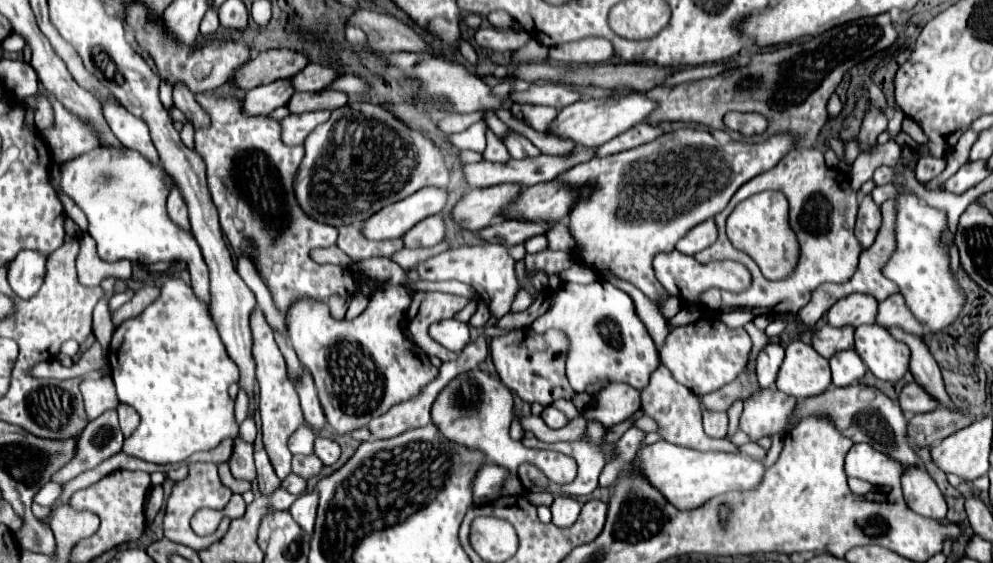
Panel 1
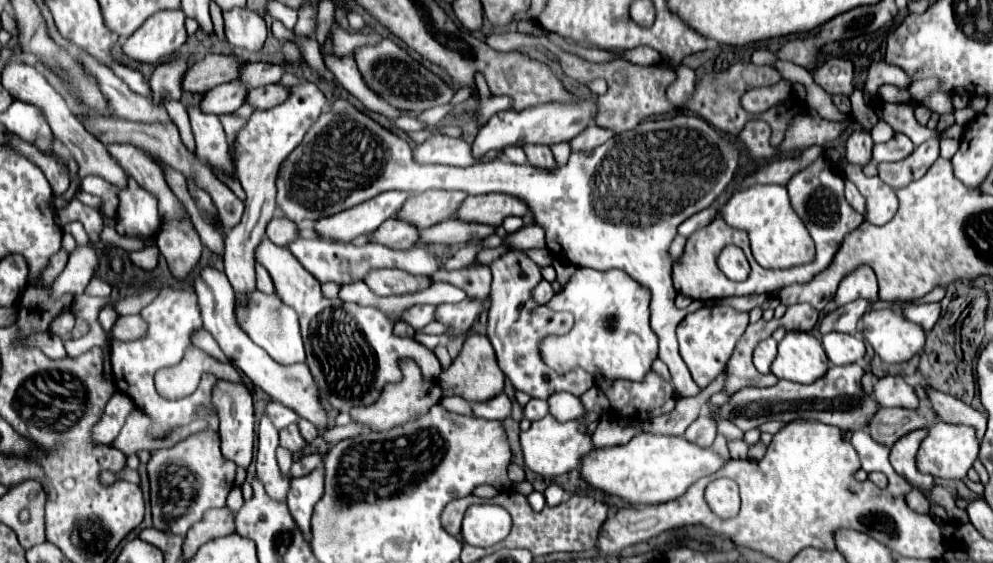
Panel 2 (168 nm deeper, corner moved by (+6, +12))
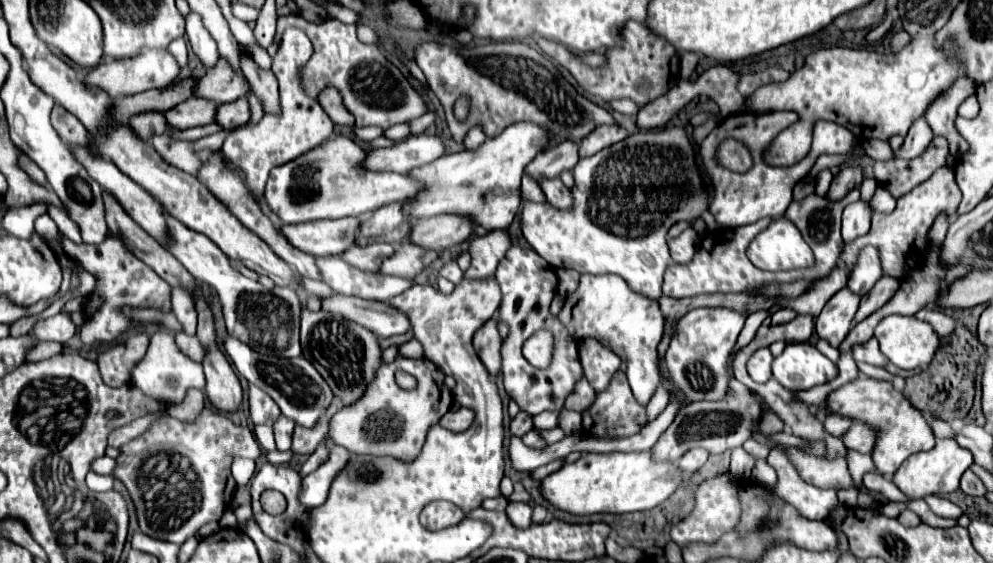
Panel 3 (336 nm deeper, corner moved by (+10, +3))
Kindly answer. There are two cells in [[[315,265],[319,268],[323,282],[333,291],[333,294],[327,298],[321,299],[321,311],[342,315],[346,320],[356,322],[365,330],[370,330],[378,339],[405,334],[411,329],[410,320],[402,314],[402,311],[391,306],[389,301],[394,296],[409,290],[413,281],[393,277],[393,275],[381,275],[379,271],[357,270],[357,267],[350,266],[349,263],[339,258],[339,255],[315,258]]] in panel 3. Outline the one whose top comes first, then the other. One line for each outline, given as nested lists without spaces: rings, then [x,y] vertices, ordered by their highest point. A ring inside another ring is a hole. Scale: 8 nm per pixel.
[[[339,255],[315,258],[315,265],[319,268],[320,276],[333,293],[371,301],[390,301],[409,290],[413,281],[381,275],[379,271],[357,270],[350,266]]]
[[[333,293],[321,299],[321,311],[342,315],[370,330],[378,339],[405,334],[411,329],[410,320],[389,301],[371,301]]]

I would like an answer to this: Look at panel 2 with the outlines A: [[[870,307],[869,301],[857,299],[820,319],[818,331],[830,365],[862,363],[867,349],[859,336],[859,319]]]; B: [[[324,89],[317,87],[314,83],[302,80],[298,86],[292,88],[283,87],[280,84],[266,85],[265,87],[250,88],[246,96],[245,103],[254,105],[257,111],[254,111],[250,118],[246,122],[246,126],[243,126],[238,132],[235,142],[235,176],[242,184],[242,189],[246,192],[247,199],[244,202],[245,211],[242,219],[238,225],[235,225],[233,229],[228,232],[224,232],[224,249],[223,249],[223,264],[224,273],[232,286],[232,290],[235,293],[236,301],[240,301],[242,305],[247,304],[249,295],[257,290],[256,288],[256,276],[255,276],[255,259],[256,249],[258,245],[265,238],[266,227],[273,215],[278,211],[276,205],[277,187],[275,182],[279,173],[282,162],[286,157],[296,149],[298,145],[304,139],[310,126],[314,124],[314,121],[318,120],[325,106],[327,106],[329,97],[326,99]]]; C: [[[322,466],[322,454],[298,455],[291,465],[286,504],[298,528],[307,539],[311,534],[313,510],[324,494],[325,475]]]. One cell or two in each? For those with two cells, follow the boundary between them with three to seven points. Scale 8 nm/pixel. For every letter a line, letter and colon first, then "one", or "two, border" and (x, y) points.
A: two, border (823, 335), (833, 331), (858, 335)
B: two, border (290, 88), (289, 95), (284, 102), (257, 110)
C: two, border (321, 467), (314, 468), (305, 475), (291, 478)

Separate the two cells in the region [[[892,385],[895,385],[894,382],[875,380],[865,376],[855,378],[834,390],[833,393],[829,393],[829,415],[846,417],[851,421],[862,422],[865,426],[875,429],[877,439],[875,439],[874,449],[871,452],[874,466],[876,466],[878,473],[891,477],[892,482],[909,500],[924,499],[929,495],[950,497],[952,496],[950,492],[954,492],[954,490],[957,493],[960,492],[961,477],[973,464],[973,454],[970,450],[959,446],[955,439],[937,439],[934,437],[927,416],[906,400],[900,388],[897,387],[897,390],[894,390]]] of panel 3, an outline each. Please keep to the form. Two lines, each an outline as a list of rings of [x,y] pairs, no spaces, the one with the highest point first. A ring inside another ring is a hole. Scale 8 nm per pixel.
[[[860,376],[828,395],[829,415],[846,417],[875,429],[877,439],[871,457],[878,473],[886,477],[892,477],[909,456],[932,450],[937,441],[927,416],[906,400],[900,388],[894,390],[892,385],[894,382]]]
[[[937,439],[932,450],[917,452],[909,456],[900,468],[892,475],[891,480],[909,500],[924,499],[929,495],[952,496],[954,490],[960,492],[959,485],[962,475],[973,464],[970,450],[959,446],[955,439]]]

